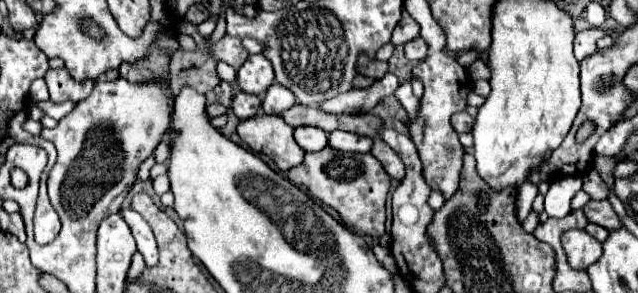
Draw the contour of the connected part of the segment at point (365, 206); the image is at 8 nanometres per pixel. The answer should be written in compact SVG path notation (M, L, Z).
M327 145L319 153L305 153L303 163L289 169L287 177L295 185L307 187L309 193L325 205L333 207L345 225L355 227L357 231L371 237L381 237L385 233L385 199L391 179L371 153L345 153Z

